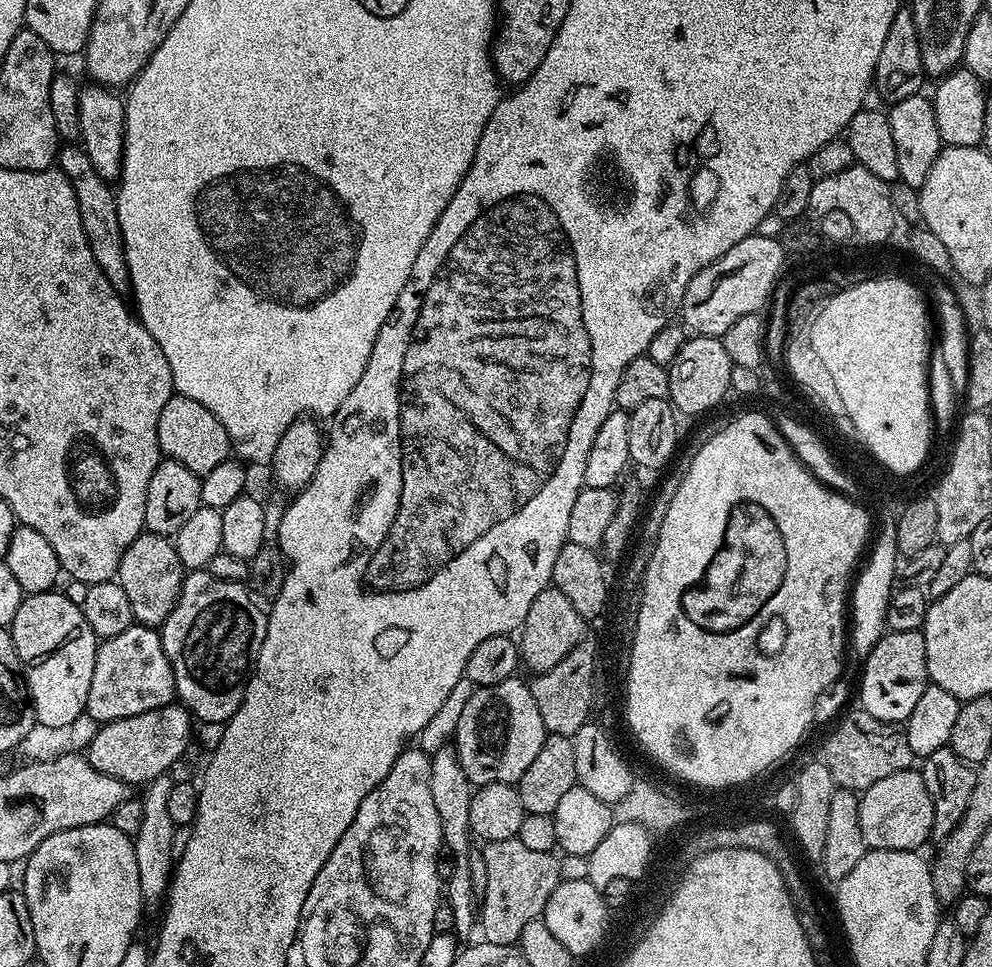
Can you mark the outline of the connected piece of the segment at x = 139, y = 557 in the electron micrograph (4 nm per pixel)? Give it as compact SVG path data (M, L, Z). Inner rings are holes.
M145 530L138 538L134 538L134 542L130 542L126 554L122 554L115 579L122 590L126 590L133 621L147 628L159 629L178 602L185 575L186 569L178 558L175 543L167 536Z

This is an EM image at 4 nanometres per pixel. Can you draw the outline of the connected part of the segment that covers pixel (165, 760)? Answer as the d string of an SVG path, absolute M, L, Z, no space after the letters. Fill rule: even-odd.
M173 702L134 718L118 718L101 723L92 736L86 755L94 770L110 774L130 786L147 786L154 778L171 773L176 759L183 754L192 734L193 717L187 708Z

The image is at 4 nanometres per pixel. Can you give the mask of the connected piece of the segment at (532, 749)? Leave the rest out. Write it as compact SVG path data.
M513 678L473 691L470 702L466 702L466 707L462 709L462 718L458 718L454 747L462 762L462 770L466 770L473 785L502 782L516 786L519 785L522 774L526 774L530 762L534 762L538 750L542 750L545 735L542 714L538 714L538 702L534 702L531 687L525 681L523 684L520 678Z

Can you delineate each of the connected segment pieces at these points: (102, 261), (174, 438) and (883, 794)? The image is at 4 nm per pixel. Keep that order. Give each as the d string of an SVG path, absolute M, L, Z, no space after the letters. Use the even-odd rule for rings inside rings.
M64 146L58 152L58 167L61 174L70 182L74 190L74 198L78 198L78 214L82 214L82 230L86 230L86 242L90 246L90 254L94 254L94 262L98 262L98 270L106 274L106 282L114 286L114 290L124 294L129 291L128 267L124 257L122 230L118 226L118 206L113 185L104 180L98 170L90 163L83 147Z
M173 394L166 406L162 406L162 414L158 414L158 446L167 459L186 466L198 477L203 477L218 462L229 459L232 443L226 434L226 426L202 406L202 402L194 402L194 398L186 398Z
M911 767L898 774L890 774L890 778L882 778L882 782L874 782L874 786L870 786L860 796L858 824L862 826L862 838L869 849L907 852L923 849L923 844L929 843L934 826L934 802L930 802L930 790L926 790L926 782L920 771Z

